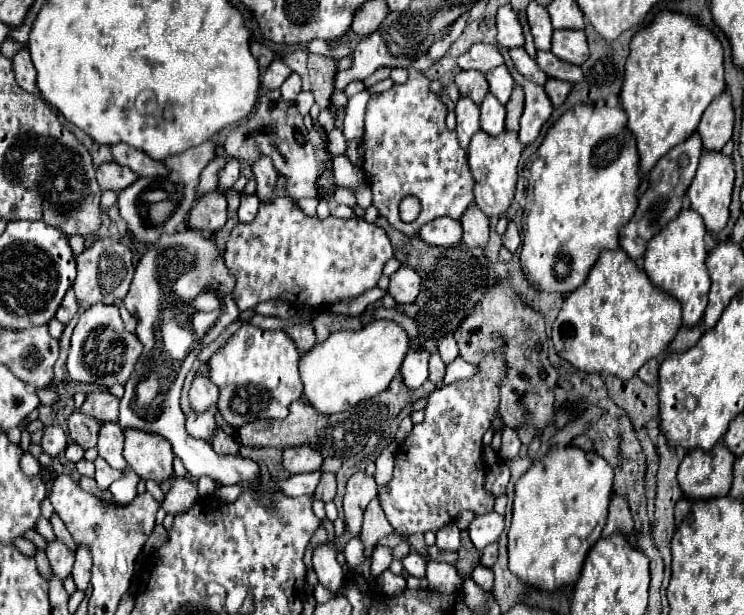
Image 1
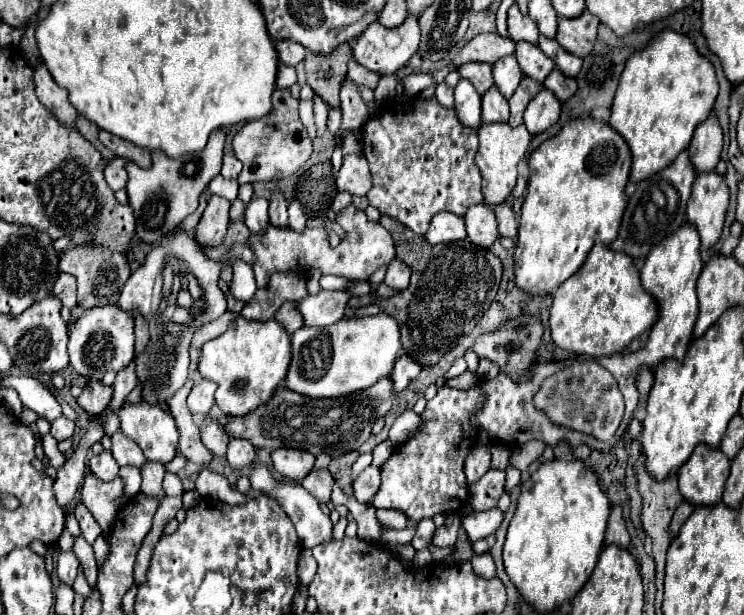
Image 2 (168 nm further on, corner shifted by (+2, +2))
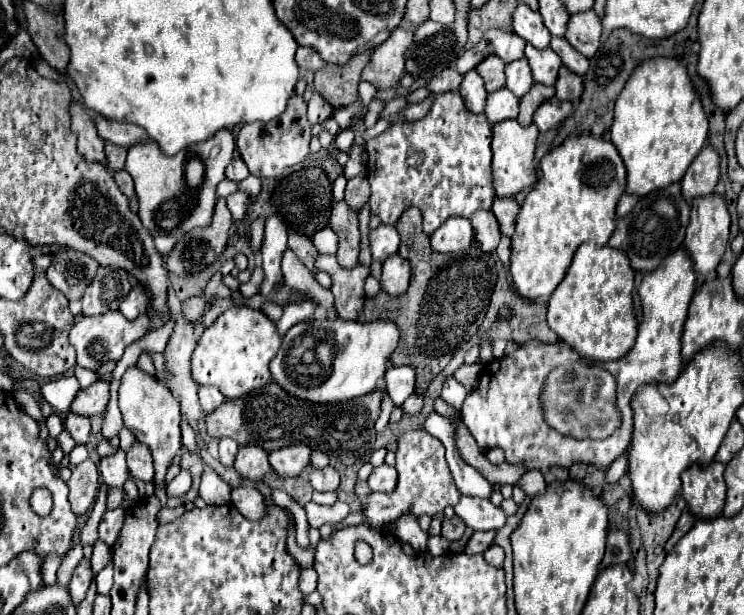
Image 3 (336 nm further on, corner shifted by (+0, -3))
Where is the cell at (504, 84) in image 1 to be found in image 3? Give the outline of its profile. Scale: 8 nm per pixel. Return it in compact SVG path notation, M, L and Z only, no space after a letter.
M521 57L517 61L511 61L505 65L505 87L511 89L511 93L515 93L515 97L523 97L531 85L533 85L533 77L531 77L531 69L527 65L527 59Z

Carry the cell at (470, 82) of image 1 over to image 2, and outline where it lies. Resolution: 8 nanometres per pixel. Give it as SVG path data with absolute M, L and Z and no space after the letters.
M471 62L459 68L461 78L467 78L473 82L479 94L485 94L493 86L493 66L487 62Z

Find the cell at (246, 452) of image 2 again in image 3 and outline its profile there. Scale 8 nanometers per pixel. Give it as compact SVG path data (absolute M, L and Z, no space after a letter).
M255 445L241 447L235 459L235 471L251 481L261 481L267 471L271 471L271 465L267 461L267 453L263 449L257 449Z

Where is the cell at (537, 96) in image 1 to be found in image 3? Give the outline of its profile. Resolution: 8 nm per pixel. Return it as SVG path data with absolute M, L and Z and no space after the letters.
M549 99L545 101L537 111L535 111L535 117L533 117L533 123L537 125L539 133L545 133L549 129L555 129L557 125L561 125L567 115L573 111L573 105L571 103L563 103L559 99Z

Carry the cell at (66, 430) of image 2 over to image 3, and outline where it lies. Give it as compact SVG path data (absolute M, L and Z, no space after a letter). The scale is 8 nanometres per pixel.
M69 413L63 425L65 425L67 433L75 439L75 443L79 443L79 445L85 445L87 443L89 433L91 433L91 425L89 425L89 419L87 417L77 415L77 413Z

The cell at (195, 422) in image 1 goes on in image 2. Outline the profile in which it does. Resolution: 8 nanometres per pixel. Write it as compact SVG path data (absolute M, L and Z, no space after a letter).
M209 416L205 418L203 426L201 426L201 440L203 444L215 454L215 456L225 456L227 452L227 444L229 444L229 436L225 434L223 426L219 426L215 420L211 420Z

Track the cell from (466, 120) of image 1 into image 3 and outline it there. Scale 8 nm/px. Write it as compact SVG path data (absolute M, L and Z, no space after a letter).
M469 71L459 87L459 95L463 97L465 105L469 111L473 113L483 113L485 109L485 99L487 99L487 91L483 87L483 79L477 75L477 71Z

